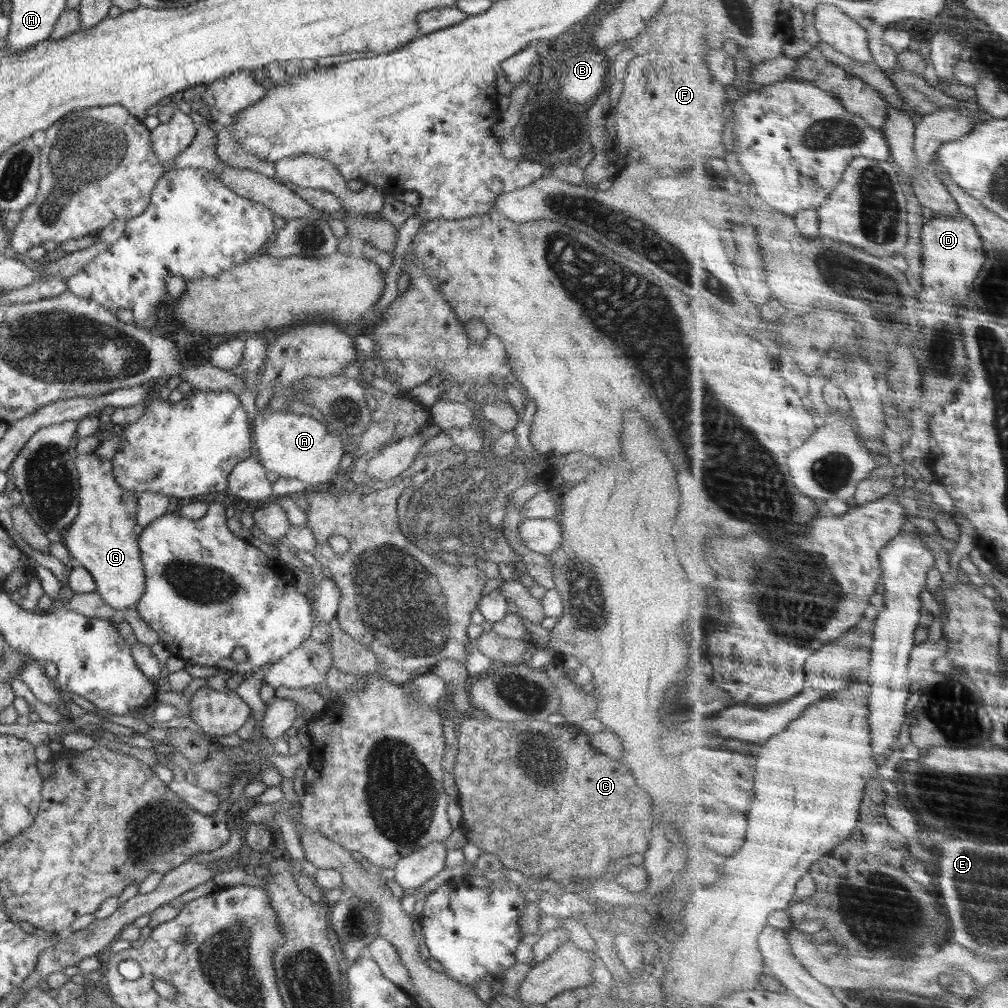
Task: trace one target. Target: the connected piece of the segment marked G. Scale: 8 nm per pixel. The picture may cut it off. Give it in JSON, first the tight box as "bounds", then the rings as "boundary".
{"bounds":[62,454,145,615],"boundary":[[[75,454],[79,474],[79,511],[62,536],[69,555],[78,560],[96,583],[102,600],[119,615],[124,609],[134,609],[145,589],[144,567],[137,543],[137,495],[125,491],[116,482],[113,462],[96,454]]]}

